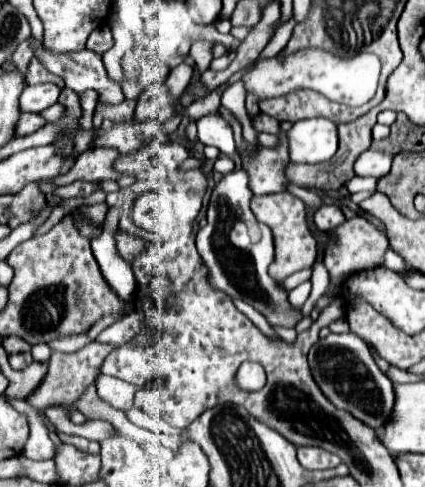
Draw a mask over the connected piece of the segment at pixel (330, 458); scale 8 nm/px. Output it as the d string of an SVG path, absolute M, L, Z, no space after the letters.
M300 447L298 461L304 469L332 469L340 465L340 457L318 447Z

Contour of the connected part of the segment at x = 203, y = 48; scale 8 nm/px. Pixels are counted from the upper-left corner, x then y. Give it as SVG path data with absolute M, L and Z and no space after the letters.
M200 41L200 43L194 43L192 49L190 49L190 57L194 59L194 63L198 65L198 69L204 73L212 61L212 43L206 43L206 41Z

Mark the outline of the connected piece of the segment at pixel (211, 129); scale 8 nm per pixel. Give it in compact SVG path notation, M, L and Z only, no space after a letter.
M218 113L204 115L196 123L198 123L198 141L202 145L218 147L222 155L234 155L236 145L234 145L232 127Z

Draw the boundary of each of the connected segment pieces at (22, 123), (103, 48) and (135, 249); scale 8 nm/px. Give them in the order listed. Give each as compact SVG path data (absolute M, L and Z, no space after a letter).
M22 113L18 123L16 123L16 135L30 135L34 131L38 131L42 125L46 125L46 121L36 115L36 113Z
M109 26L92 31L86 42L86 48L90 49L90 51L96 51L98 55L106 53L112 45L114 45L114 37L110 33Z
M116 231L116 243L118 243L118 251L120 251L124 261L138 255L142 251L142 247L144 247L144 243L140 239L136 239L132 235L122 235L120 231Z

